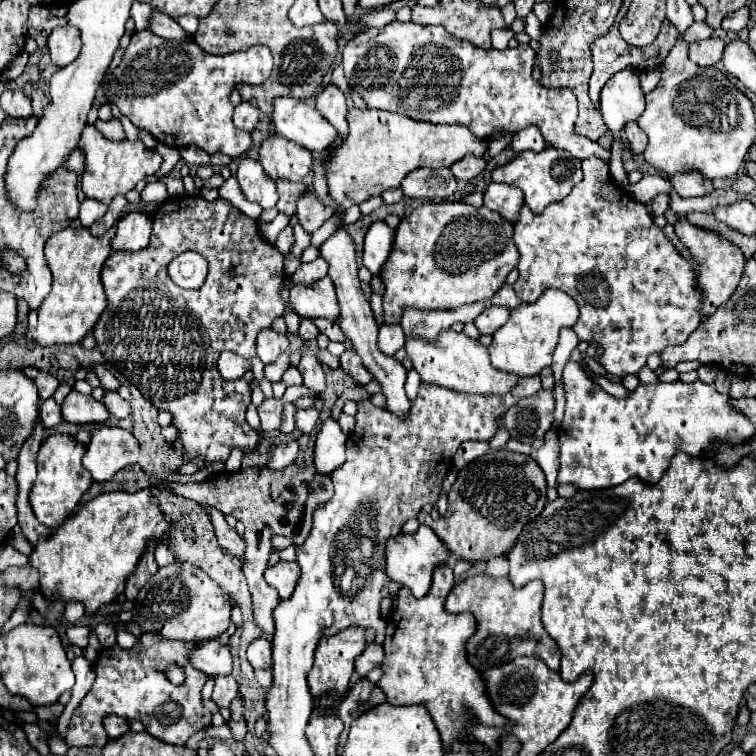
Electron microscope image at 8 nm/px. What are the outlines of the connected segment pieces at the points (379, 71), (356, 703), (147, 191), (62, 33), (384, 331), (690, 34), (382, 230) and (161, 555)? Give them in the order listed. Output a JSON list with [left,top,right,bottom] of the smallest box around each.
[[342,22,580,158],[338,678,388,734],[142,180,168,202],[48,26,80,66],[378,326,406,356],[682,22,712,44],[362,222,394,274],[154,544,174,566]]

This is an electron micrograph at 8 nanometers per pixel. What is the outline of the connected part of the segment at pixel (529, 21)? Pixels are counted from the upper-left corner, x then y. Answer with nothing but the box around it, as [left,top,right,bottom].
[526,12,544,40]

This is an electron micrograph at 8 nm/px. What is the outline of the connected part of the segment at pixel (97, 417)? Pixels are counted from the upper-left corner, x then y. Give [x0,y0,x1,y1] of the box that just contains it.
[62,390,110,424]

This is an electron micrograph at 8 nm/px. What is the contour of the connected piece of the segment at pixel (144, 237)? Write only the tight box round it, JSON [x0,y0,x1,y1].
[112,212,150,250]

